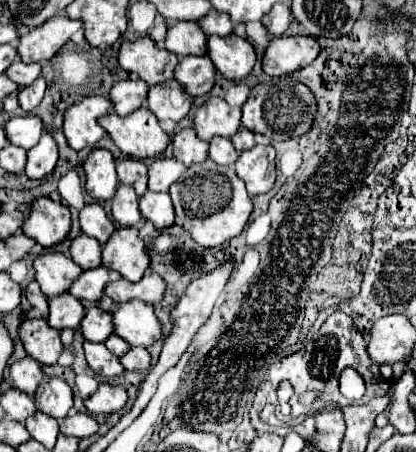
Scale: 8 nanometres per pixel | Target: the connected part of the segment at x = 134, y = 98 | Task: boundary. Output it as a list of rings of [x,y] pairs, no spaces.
[[[123,79],[117,81],[109,91],[109,101],[113,103],[113,109],[117,115],[129,115],[131,111],[145,105],[147,99],[147,83],[145,81],[131,81]]]

